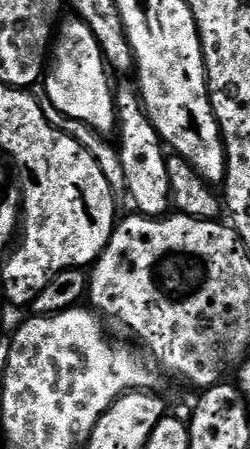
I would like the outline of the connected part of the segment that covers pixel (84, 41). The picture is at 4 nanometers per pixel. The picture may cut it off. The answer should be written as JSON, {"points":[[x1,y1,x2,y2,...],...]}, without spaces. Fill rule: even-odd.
{"points":[[77,17,69,18,65,18,55,30,44,73,44,89,51,103,49,106,102,135,113,136,118,126,118,111,114,99,116,91,108,77,108,64,87,23]]}

